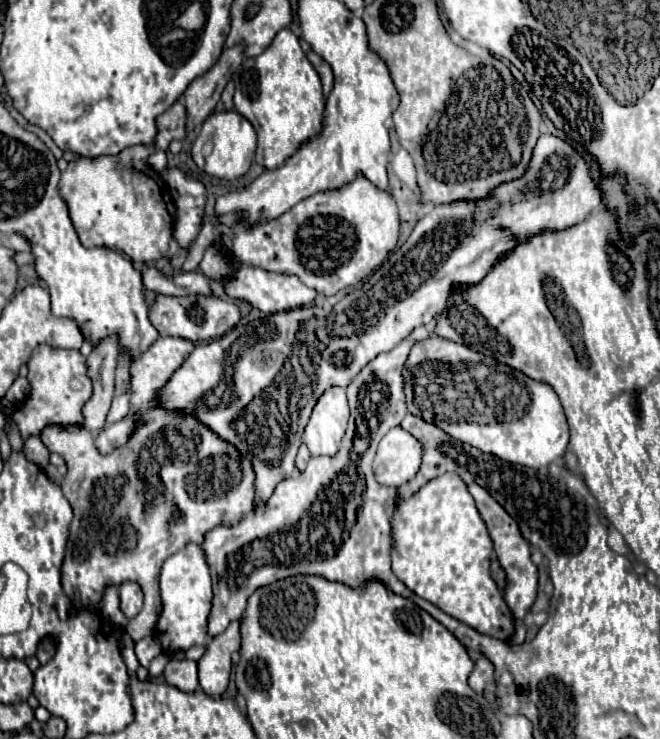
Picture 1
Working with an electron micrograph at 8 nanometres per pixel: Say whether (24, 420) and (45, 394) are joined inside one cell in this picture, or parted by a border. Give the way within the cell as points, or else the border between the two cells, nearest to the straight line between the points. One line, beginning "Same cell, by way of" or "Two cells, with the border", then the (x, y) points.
Same cell, by way of (30, 404)

